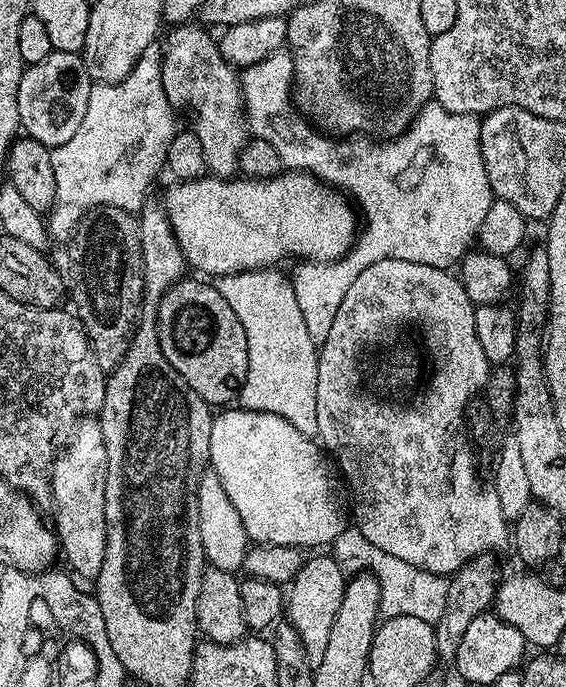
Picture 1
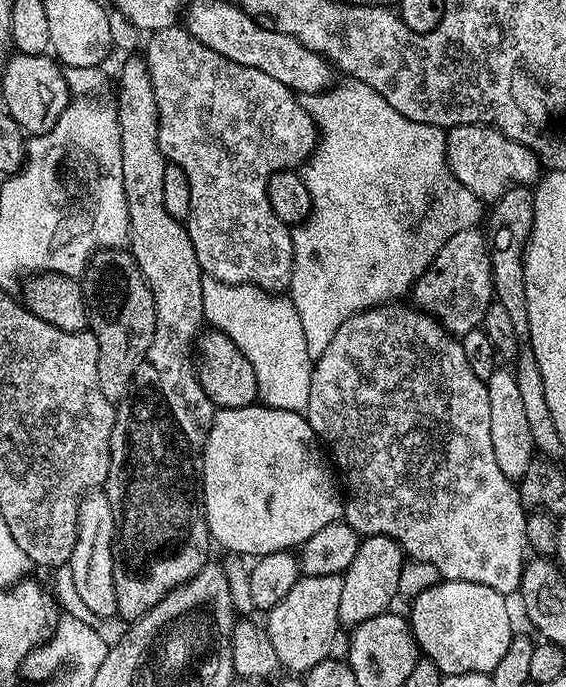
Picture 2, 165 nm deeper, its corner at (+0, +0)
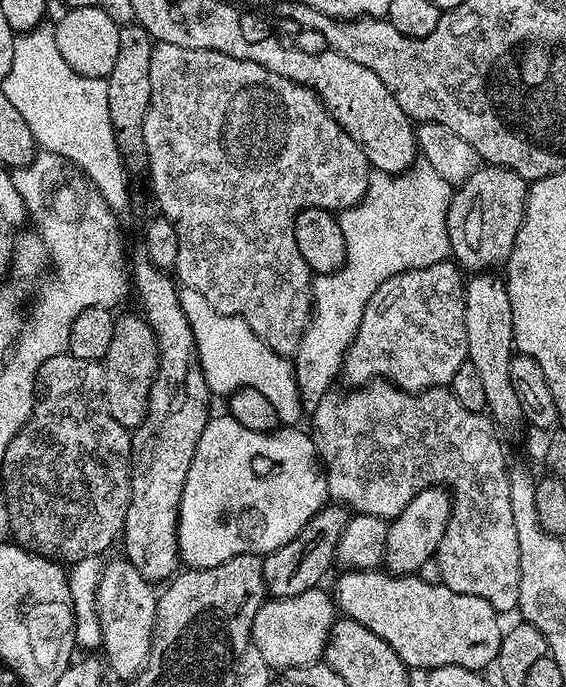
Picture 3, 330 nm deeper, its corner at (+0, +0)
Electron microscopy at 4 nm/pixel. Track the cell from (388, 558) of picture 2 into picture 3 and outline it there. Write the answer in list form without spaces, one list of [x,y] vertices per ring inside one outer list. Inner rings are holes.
[[[427,488],[414,494],[410,506],[406,506],[402,514],[393,516],[388,525],[383,567],[393,576],[419,573],[422,564],[435,557],[451,513],[452,497],[447,488]]]

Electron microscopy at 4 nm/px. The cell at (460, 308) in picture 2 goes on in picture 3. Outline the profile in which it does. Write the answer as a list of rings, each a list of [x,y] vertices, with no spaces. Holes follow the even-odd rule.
[[[451,259],[434,266],[399,272],[394,274],[394,278],[386,278],[386,282],[374,290],[374,298],[366,302],[358,334],[354,334],[354,342],[350,342],[348,352],[344,355],[343,378],[350,380],[354,386],[381,379],[413,394],[428,388],[451,385],[458,366],[462,366],[468,359],[464,317],[465,283],[465,273]]]

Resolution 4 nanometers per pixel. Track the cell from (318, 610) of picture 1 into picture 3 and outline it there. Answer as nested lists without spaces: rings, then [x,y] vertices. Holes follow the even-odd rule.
[[[317,586],[306,590],[302,594],[294,594],[290,598],[268,598],[260,605],[258,614],[254,614],[252,623],[252,634],[250,643],[258,648],[259,653],[268,663],[272,670],[287,670],[312,664],[321,659],[324,654],[324,647],[328,641],[328,635],[332,629],[332,624],[338,618],[338,609],[333,597],[323,592],[323,587]]]

